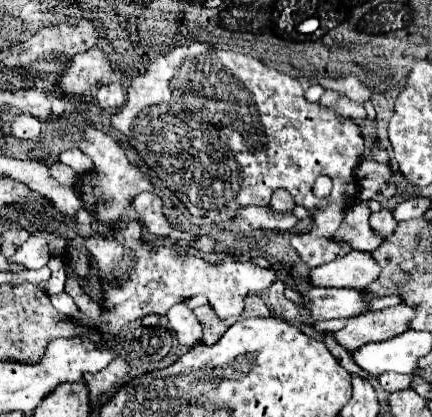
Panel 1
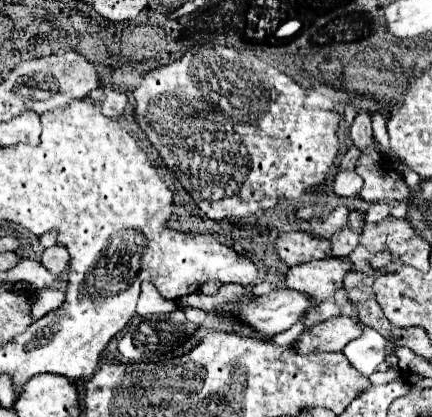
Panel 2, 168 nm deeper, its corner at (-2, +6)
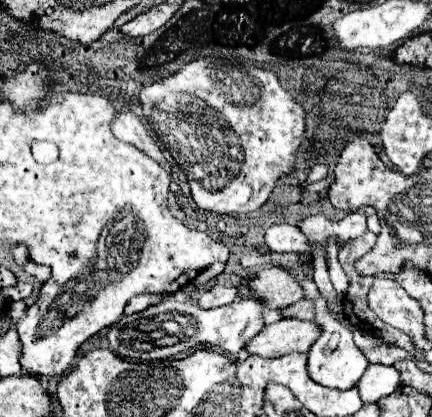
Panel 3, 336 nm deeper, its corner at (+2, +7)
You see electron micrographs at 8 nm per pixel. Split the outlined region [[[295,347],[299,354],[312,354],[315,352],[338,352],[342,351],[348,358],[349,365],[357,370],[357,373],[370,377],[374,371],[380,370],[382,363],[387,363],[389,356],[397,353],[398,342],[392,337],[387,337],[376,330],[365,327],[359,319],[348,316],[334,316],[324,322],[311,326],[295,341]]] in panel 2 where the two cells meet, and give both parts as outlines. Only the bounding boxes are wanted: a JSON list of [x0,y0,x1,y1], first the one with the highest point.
[[295,316,365,355],[341,327,398,377]]

